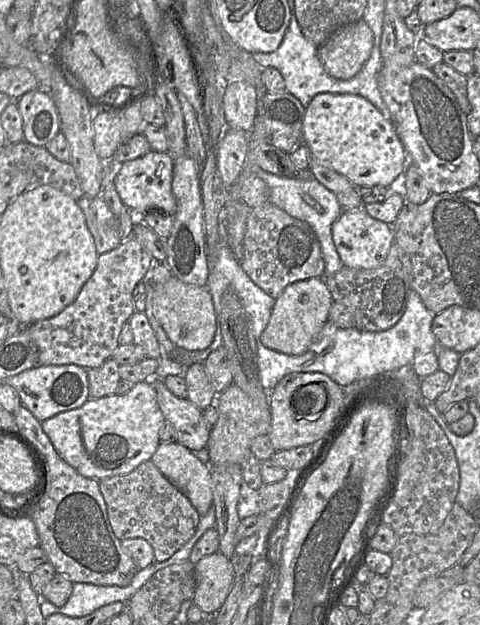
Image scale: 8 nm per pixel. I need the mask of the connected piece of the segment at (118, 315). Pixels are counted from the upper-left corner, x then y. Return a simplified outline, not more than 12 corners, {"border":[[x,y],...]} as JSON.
{"border":[[134,237],[70,305],[23,326],[38,364],[111,358],[155,262]]}

